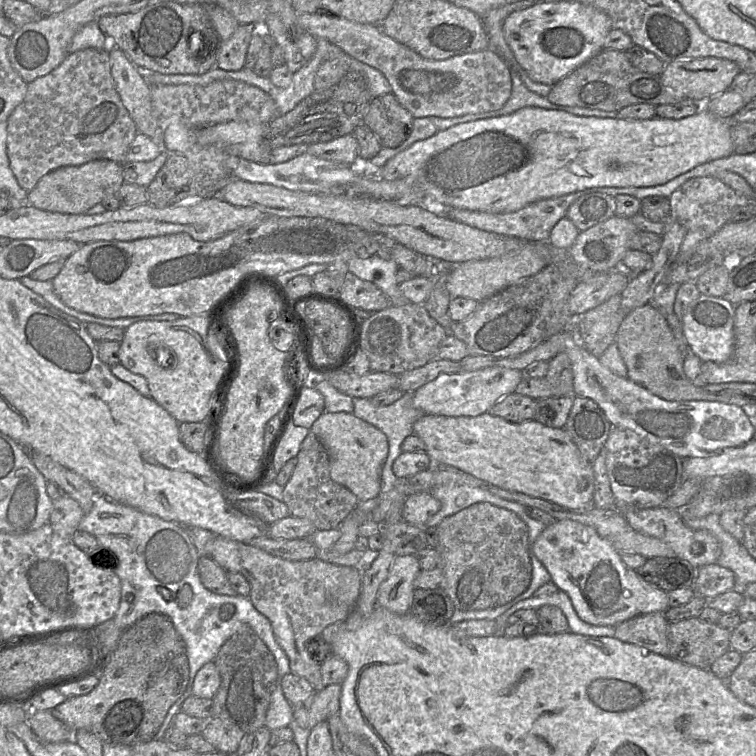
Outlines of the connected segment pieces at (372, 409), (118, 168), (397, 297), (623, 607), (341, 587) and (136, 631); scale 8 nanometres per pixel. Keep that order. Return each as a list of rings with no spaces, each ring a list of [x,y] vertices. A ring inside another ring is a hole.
[[[404,392],[400,399],[387,406],[374,405],[371,398],[353,398],[353,404],[354,416],[375,426],[387,437],[389,451],[381,474],[381,493],[387,493],[398,480],[392,466],[402,453],[402,442],[413,434],[414,423],[425,413],[413,407],[413,392]]]
[[[106,159],[92,160],[80,166],[66,166],[43,176],[34,189],[28,192],[29,206],[37,209],[65,214],[85,214],[91,207],[110,196],[117,195],[124,184],[123,164]]]
[[[374,254],[367,257],[356,256],[346,264],[346,270],[362,280],[373,283],[390,300],[391,306],[410,303],[399,289],[396,282],[398,264],[392,259],[383,259]]]
[[[557,520],[546,526],[534,542],[536,557],[559,590],[568,594],[581,620],[595,626],[616,626],[638,615],[665,612],[668,592],[646,582],[626,566],[620,552],[597,531],[573,520]]]
[[[222,536],[215,537],[209,557],[227,572],[239,572],[248,580],[251,586],[249,598],[254,607],[269,619],[275,638],[287,655],[291,673],[307,679],[316,691],[326,687],[322,681],[321,663],[315,661],[310,655],[308,641],[320,635],[326,627],[347,618],[360,593],[363,570],[356,566],[335,565],[326,558],[287,560],[271,555],[249,543]]]
[[[152,612],[143,616],[132,626],[123,631],[116,649],[110,655],[107,655],[102,661],[98,671],[100,672],[99,683],[90,693],[67,698],[64,702],[50,710],[50,712],[55,718],[62,721],[73,733],[77,730],[83,729],[96,735],[102,743],[132,747],[137,743],[147,742],[154,739],[168,713],[168,710],[184,693],[189,680],[189,663],[186,645],[168,616]]]

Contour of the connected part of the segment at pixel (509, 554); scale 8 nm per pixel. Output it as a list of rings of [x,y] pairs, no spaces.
[[[488,502],[473,504],[449,517],[437,526],[439,565],[443,578],[440,584],[455,609],[461,611],[486,610],[503,606],[524,593],[532,579],[532,563],[528,551],[529,530],[514,512]]]

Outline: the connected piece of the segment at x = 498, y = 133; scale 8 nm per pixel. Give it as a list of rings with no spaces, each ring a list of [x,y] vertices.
[[[524,107],[508,115],[469,121],[437,131],[433,136],[415,142],[409,148],[389,159],[375,175],[388,181],[403,179],[409,182],[414,189],[417,188],[424,192],[424,198],[431,198],[432,202],[439,202],[449,208],[502,214],[517,211],[538,200],[559,197],[595,187],[652,187],[665,184],[697,166],[734,154],[731,139],[732,125],[731,119],[717,117],[705,108],[702,108],[692,116],[682,119],[664,119],[654,116],[648,120],[624,120],[618,118],[582,117],[556,109],[547,110],[538,107]]]

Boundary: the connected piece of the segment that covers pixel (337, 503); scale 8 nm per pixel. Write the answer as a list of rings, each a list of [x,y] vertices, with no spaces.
[[[309,431],[300,445],[296,456],[297,464],[283,490],[283,502],[290,514],[309,520],[317,530],[339,528],[345,518],[354,511],[360,501],[346,487],[332,480],[329,455],[314,433]]]

